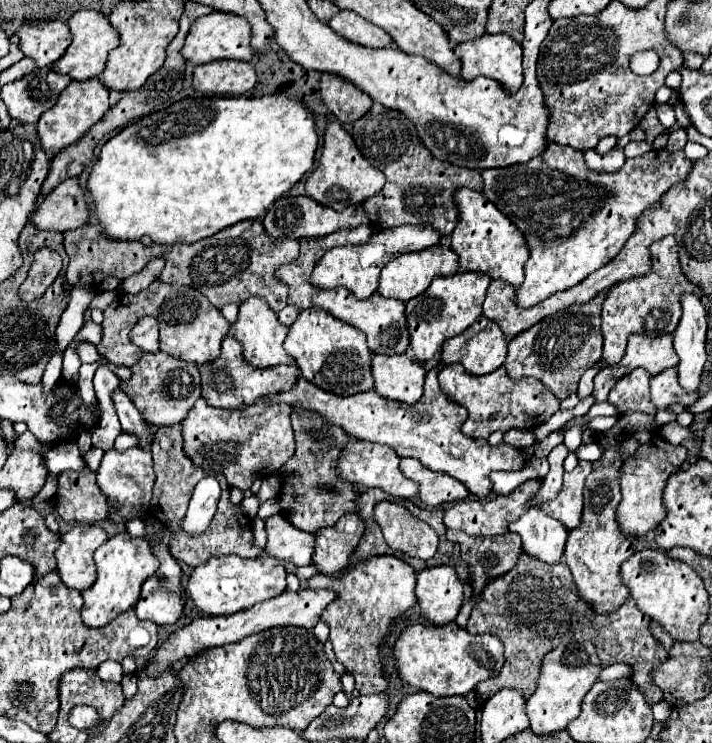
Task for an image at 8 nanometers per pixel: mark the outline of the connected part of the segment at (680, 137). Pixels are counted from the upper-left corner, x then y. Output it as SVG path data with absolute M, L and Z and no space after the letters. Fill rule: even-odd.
M675 129L669 137L669 143L667 143L667 149L669 151L677 151L677 149L683 149L687 143L687 131L685 129Z

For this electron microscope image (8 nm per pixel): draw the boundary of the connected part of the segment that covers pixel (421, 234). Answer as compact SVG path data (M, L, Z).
M403 225L403 227L379 231L363 245L345 245L345 247L335 247L335 249L327 251L321 257L321 261L317 263L311 283L321 289L333 289L333 287L343 285L353 295L357 295L357 299L367 299L377 291L379 273L391 259L395 259L397 255L403 255L403 253L421 251L431 245L437 245L439 239L441 239L441 235L425 225Z

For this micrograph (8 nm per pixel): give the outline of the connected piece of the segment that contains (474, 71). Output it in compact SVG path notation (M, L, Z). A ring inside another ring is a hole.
M485 33L483 37L459 43L453 51L461 59L461 77L463 79L475 79L477 75L491 77L499 81L507 91L517 91L523 83L523 67L521 67L523 51L521 51L521 45L507 33L497 33L497 35Z

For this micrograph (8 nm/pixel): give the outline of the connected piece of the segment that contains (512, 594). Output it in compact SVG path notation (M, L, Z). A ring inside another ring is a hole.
M521 553L519 565L515 565L507 575L495 579L495 583L483 591L475 611L469 617L467 631L473 635L495 635L505 645L505 665L501 673L495 679L487 679L475 687L479 707L503 687L523 691L523 697L531 697L541 659L557 645L589 639L595 645L603 667L611 663L623 663L631 667L629 679L633 687L645 695L649 705L655 705L663 699L659 687L651 683L649 671L653 665L659 665L663 659L667 659L667 651L653 637L651 619L635 607L633 599L627 599L615 613L597 615L585 601L579 599L571 571L565 563L547 565Z

